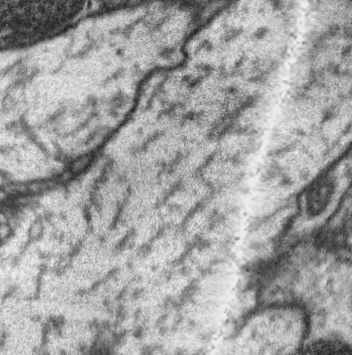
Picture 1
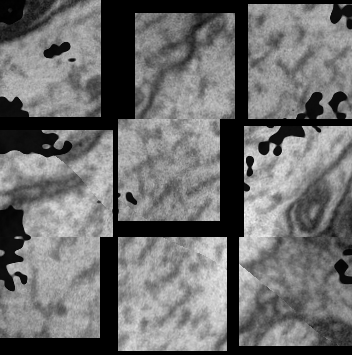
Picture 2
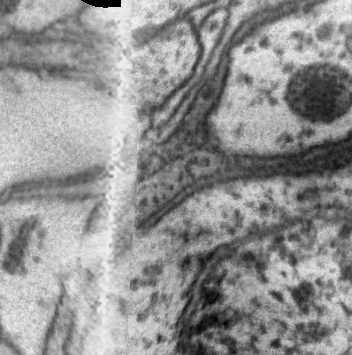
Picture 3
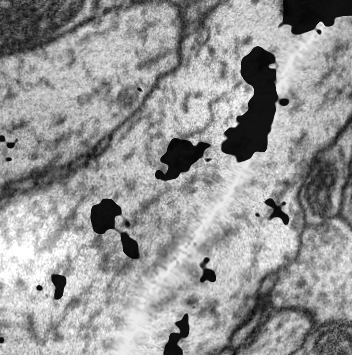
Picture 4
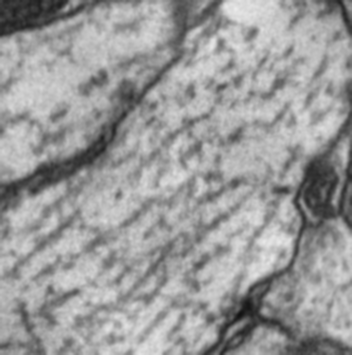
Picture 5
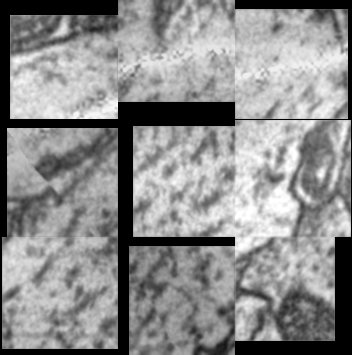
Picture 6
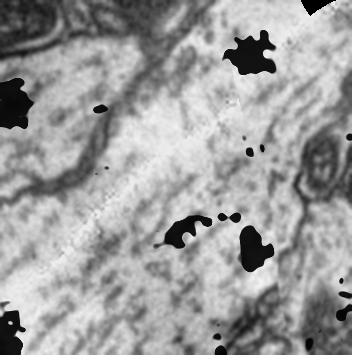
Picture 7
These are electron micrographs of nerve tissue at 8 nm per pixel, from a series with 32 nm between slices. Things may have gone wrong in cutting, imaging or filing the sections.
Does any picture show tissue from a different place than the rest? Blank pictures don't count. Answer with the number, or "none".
3

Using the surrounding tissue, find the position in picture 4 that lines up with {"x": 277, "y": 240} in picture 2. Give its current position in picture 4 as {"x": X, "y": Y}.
{"x": 298, "y": 242}

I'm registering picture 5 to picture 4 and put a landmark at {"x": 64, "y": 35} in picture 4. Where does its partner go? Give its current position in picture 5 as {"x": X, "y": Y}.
{"x": 62, "y": 17}

